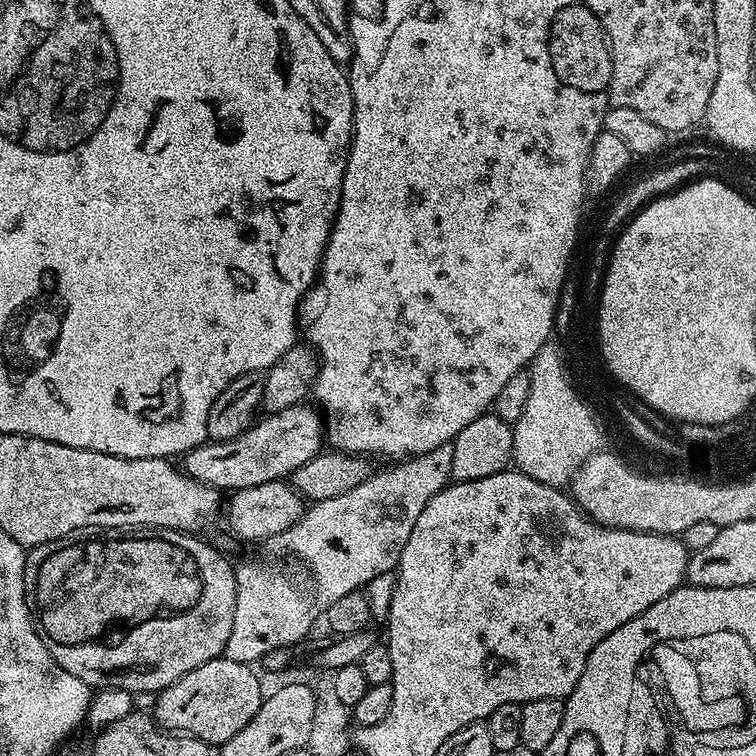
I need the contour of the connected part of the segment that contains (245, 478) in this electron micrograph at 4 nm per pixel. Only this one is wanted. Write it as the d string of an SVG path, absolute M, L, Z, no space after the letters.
M301 402L273 416L265 415L257 419L251 428L229 440L213 440L199 448L191 448L182 457L183 471L198 483L209 484L217 490L262 486L262 482L291 477L302 462L310 462L310 458L322 450L321 415L315 407L307 408L306 405Z

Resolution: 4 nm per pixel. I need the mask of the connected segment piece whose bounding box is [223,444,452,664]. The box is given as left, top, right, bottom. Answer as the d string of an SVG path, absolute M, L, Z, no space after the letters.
M446 444L421 456L410 456L391 466L384 466L381 472L380 469L373 471L362 486L354 486L354 490L338 494L338 498L313 501L294 527L276 536L275 541L286 544L292 553L293 560L289 564L280 560L266 562L263 558L244 560L240 565L237 563L234 568L234 626L230 626L230 638L226 638L223 659L252 664L261 661L270 650L289 649L292 644L307 638L308 631L323 617L326 606L345 594L367 587L380 574L392 572L406 546L406 538L410 538L410 530L414 530L414 522L418 522L418 514L422 514L426 502L430 502L434 494L448 487L451 466L452 453Z

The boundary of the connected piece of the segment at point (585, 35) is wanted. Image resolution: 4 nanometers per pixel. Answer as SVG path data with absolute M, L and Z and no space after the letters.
M574 2L555 14L548 27L547 53L550 66L564 86L583 92L603 93L612 73L608 43L601 30L600 20L580 2Z

